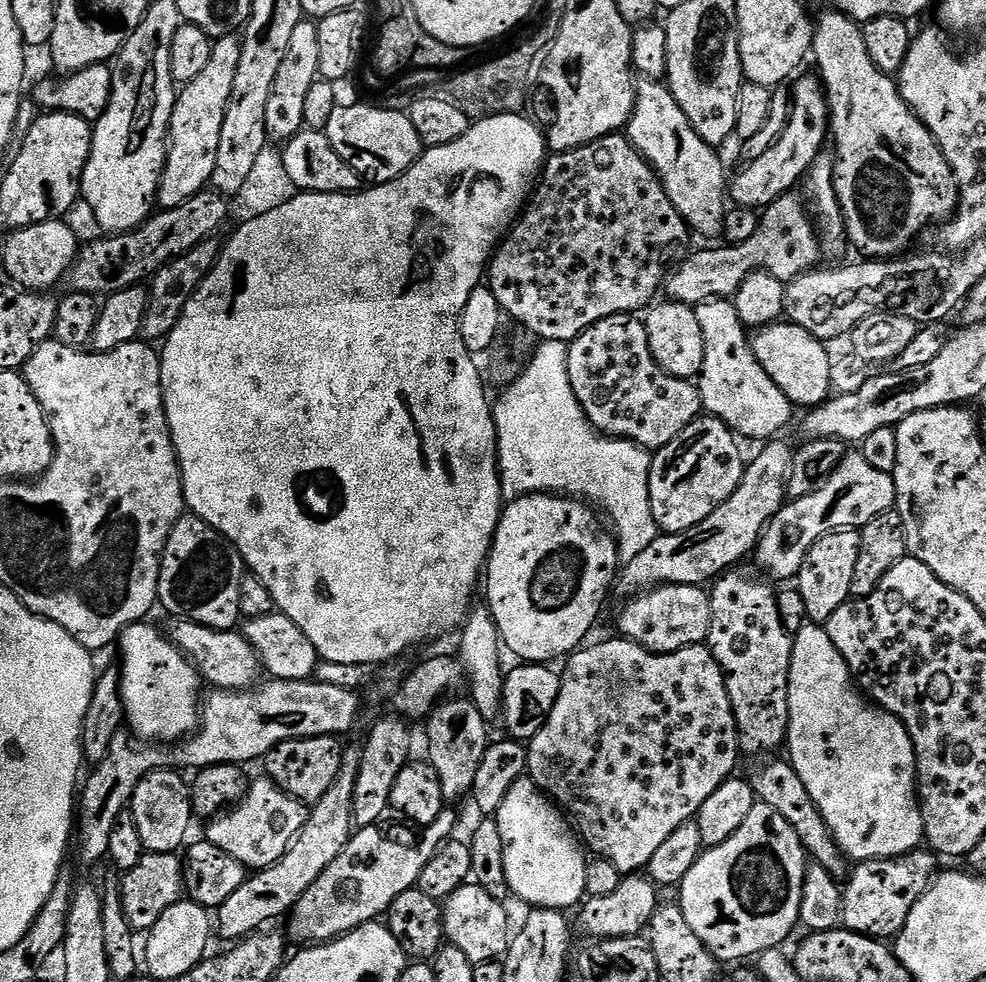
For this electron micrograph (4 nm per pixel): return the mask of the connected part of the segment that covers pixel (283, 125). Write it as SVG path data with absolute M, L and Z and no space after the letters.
M311 18L301 20L290 37L290 46L286 50L286 58L274 78L274 86L270 90L270 102L266 106L266 130L268 139L273 145L283 146L304 128L304 108L310 86L320 76L318 66L319 47L317 21Z

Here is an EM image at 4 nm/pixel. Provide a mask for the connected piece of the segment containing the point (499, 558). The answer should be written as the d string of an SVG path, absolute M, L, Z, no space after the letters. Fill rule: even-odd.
M535 492L533 496L520 496L511 501L500 514L500 521L496 527L496 537L492 539L492 551L488 554L486 565L486 584L488 580L488 600L486 607L492 612L494 622L500 631L500 643L505 649L508 648L517 656L517 661L530 664L548 664L556 662L561 658L567 658L577 651L589 639L588 631L596 624L596 619L600 616L600 611L604 608L604 599L608 596L608 591L613 591L618 580L618 569L621 567L620 551L617 548L617 538L606 527L605 521L599 515L595 516L588 508L589 505L583 499L573 498L567 494L549 494L547 492Z

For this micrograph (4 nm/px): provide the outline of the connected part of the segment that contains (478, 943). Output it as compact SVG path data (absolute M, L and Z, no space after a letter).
M474 882L463 884L448 900L443 901L444 934L447 943L458 946L472 965L500 960L507 956L510 943L508 932L508 912L505 901L486 894L482 886Z

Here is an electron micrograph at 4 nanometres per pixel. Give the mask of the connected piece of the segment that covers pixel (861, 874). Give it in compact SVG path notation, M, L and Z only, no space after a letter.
M921 846L905 856L894 856L891 860L861 860L851 869L843 885L844 911L843 927L850 932L860 932L863 936L895 938L906 926L910 910L926 894L932 881L938 875L937 853Z

